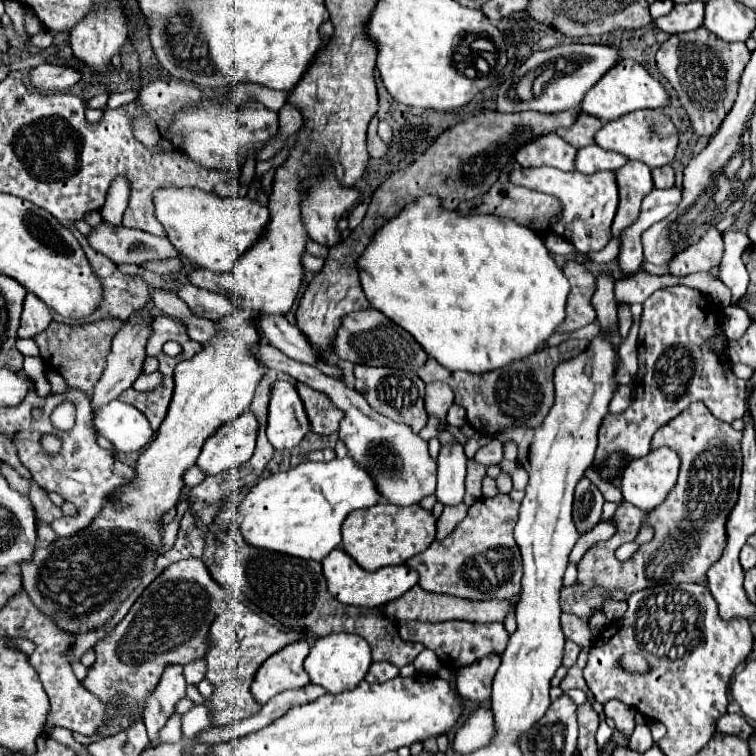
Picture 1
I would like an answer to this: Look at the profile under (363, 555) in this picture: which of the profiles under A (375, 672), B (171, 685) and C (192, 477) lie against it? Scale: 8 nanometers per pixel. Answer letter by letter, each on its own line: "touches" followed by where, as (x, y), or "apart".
A: apart
B: apart
C: apart

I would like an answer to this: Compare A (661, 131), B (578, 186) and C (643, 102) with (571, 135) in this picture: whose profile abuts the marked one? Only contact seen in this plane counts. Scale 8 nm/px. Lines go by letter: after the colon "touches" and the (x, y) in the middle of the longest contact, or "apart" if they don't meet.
A: touches (597, 133)
B: apart
C: touches (593, 116)

